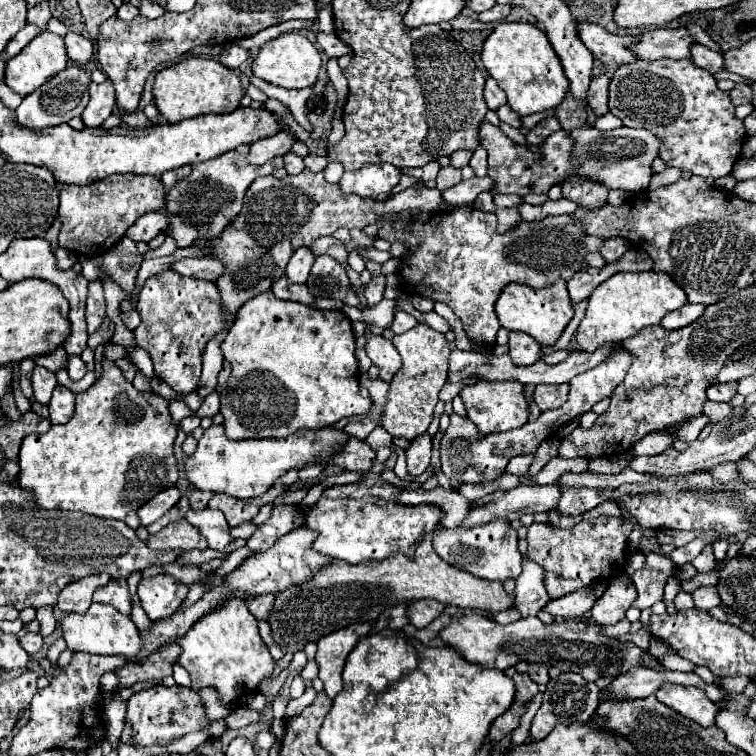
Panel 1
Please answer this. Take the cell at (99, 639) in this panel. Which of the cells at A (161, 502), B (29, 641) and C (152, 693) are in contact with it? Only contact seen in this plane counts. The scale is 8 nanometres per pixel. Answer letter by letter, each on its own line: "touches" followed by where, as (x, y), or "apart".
A: apart
B: apart
C: apart

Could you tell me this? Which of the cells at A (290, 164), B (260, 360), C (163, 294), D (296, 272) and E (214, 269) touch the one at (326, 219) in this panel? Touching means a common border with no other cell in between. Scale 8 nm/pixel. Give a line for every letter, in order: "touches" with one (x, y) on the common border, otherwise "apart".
A: touches (297, 173)
B: touches (250, 299)
C: touches (221, 301)
D: touches (290, 257)
E: touches (223, 263)

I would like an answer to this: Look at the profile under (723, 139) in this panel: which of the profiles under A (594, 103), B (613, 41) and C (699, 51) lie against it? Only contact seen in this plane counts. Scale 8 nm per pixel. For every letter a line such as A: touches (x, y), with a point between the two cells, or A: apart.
A: touches (608, 95)
B: touches (629, 63)
C: touches (700, 67)

